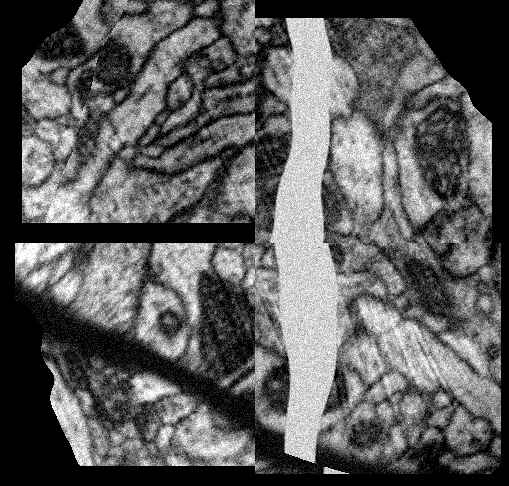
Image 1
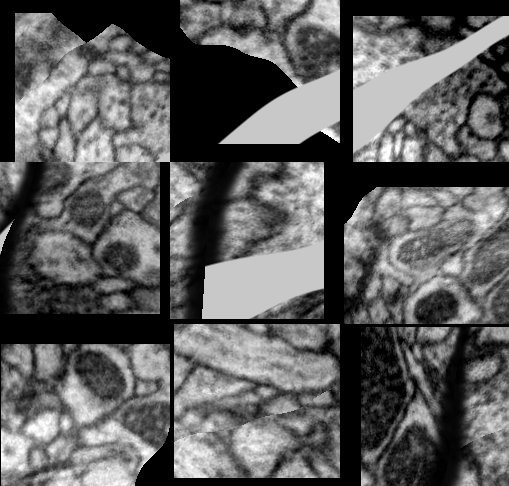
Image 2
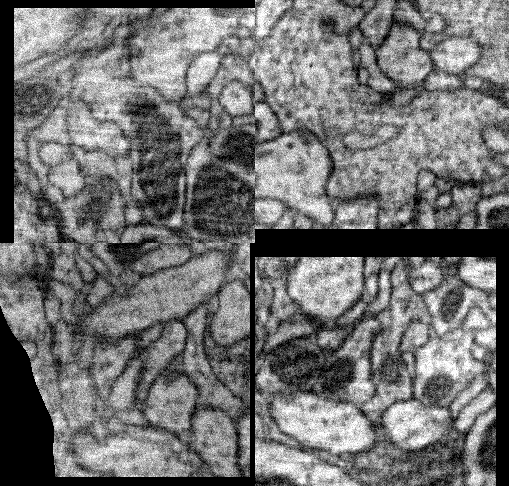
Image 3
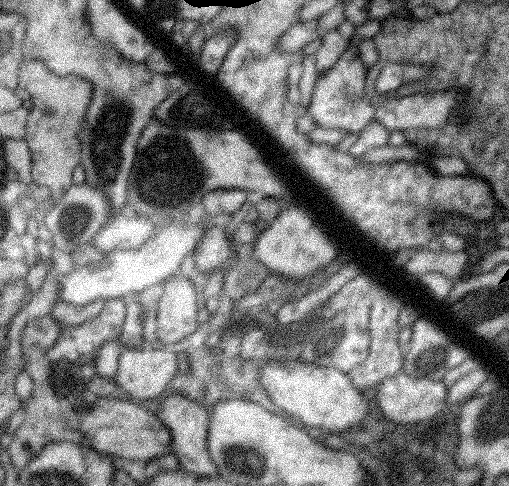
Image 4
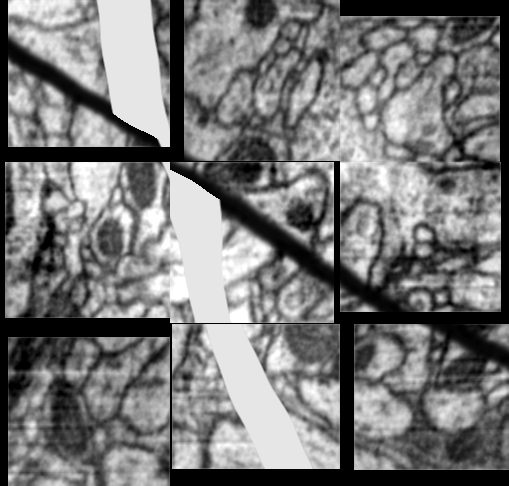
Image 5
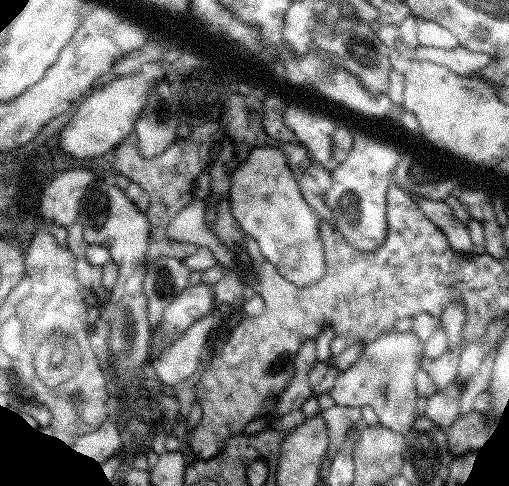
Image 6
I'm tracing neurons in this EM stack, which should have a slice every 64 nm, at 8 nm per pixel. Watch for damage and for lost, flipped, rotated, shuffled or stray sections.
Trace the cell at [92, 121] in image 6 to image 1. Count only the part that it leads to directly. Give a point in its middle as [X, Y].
[356, 164]

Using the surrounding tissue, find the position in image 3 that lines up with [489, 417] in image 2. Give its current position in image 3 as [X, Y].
[316, 66]

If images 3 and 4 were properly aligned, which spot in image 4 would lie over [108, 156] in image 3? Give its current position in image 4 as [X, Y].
[60, 108]

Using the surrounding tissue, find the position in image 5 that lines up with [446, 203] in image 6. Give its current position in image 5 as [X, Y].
[277, 124]

